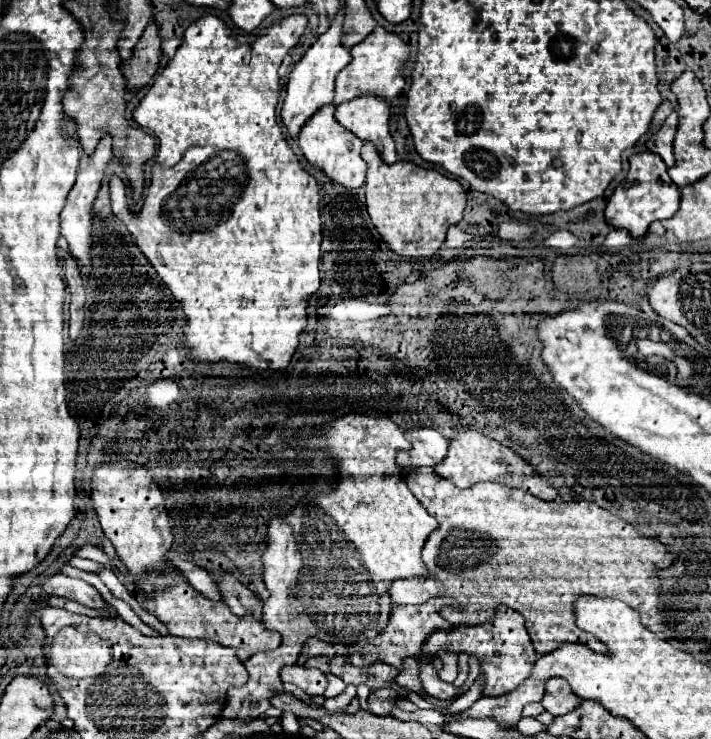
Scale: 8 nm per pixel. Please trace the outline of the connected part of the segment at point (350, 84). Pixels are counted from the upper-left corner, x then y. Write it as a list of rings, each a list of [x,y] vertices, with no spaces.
[[[377,26],[363,42],[351,48],[351,54],[353,54],[351,64],[347,64],[347,68],[343,68],[335,80],[335,102],[337,104],[347,102],[363,92],[375,92],[387,100],[391,100],[393,96],[401,92],[405,84],[403,66],[409,58],[409,44],[403,42],[395,32],[387,32],[383,26]]]

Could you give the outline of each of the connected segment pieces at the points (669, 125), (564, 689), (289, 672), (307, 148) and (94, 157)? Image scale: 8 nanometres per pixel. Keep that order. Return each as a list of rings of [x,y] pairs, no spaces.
[[[671,112],[663,126],[647,140],[647,148],[663,158],[667,166],[673,164],[673,136],[677,130],[677,112]]]
[[[553,676],[545,680],[545,694],[541,698],[541,706],[551,712],[553,716],[561,716],[571,712],[571,708],[575,708],[575,704],[579,704],[579,698],[571,692],[567,680]]]
[[[295,664],[281,668],[281,680],[299,686],[309,696],[323,694],[327,688],[327,680],[325,680],[325,674],[321,670],[295,666]]]
[[[327,104],[325,108],[319,108],[315,116],[311,116],[303,124],[297,142],[299,142],[303,156],[311,164],[321,168],[333,182],[339,182],[347,188],[359,188],[365,182],[365,172],[367,172],[367,164],[359,154],[363,142],[347,128],[341,128],[341,124],[335,120],[335,108],[337,104]]]
[[[105,134],[99,140],[99,144],[93,150],[93,154],[83,156],[79,172],[77,172],[77,180],[75,180],[73,188],[69,190],[69,194],[67,194],[65,208],[61,210],[61,234],[65,236],[71,254],[77,258],[83,276],[87,276],[89,270],[91,270],[91,254],[89,254],[89,246],[93,244],[93,240],[91,240],[91,218],[93,218],[91,216],[91,204],[93,204],[93,200],[97,196],[97,190],[101,186],[103,172],[105,172],[105,166],[109,162],[109,158],[111,158],[111,140],[109,140],[109,134]]]

